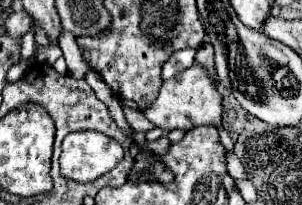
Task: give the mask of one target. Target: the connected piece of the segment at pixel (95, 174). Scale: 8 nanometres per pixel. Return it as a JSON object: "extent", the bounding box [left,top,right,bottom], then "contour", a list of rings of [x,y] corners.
{"extent":[60,130,124,182],"contour":[[[94,130],[72,132],[62,142],[60,172],[76,182],[94,182],[114,170],[124,158],[122,146]]]}

